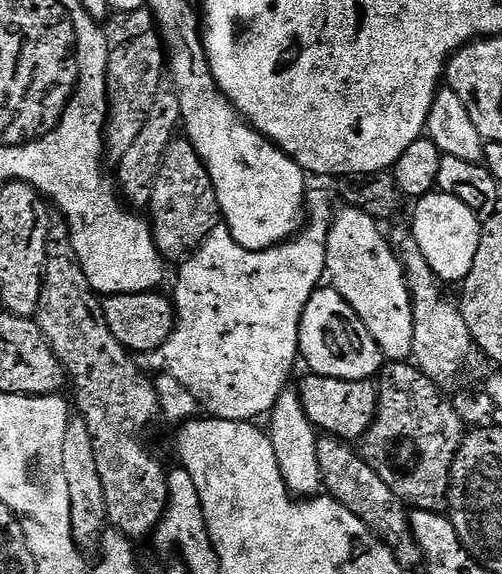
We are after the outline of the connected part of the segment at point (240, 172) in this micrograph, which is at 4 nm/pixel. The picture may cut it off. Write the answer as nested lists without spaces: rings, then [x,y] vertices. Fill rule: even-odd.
[[[266,145],[268,146],[254,147],[249,162],[216,162],[210,166],[219,213],[223,221],[224,218],[228,221],[228,226],[236,237],[235,245],[245,246],[247,250],[268,250],[271,246],[279,246],[281,242],[289,241],[301,229],[306,218],[305,171],[301,170],[295,160],[279,146]]]

